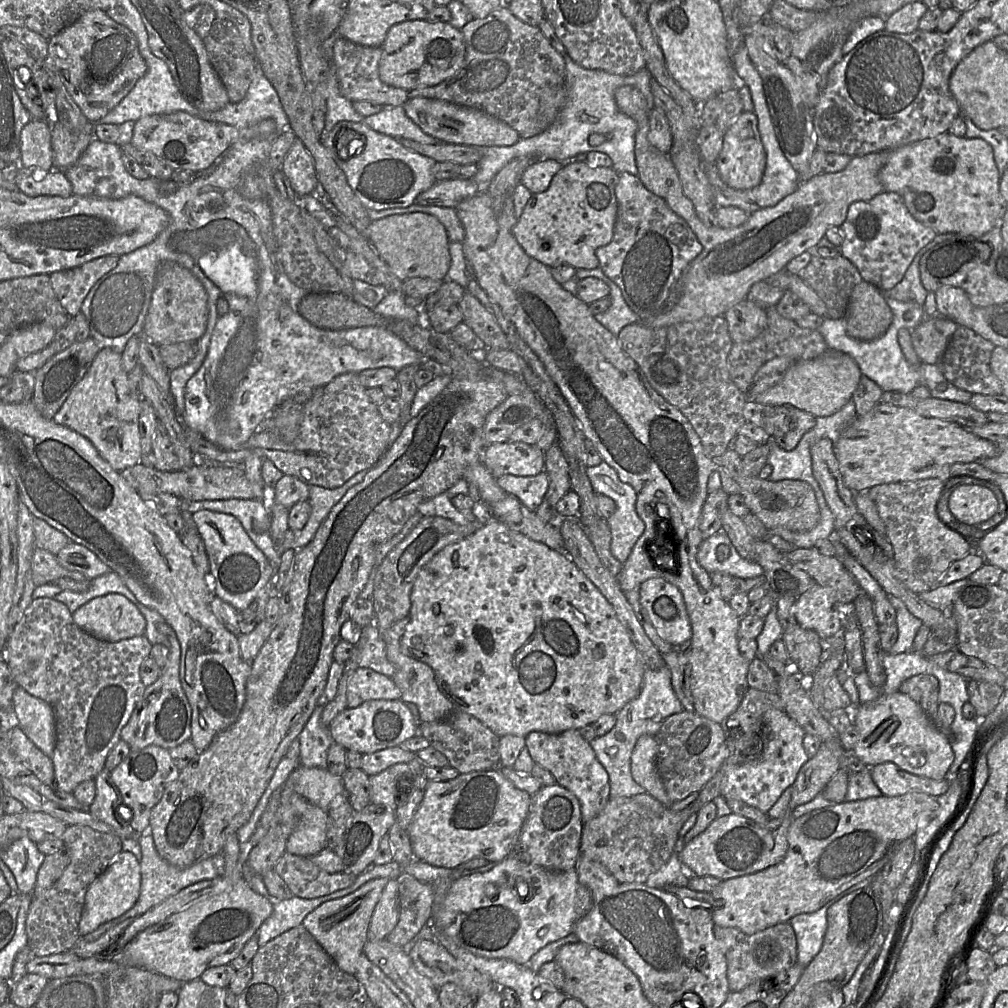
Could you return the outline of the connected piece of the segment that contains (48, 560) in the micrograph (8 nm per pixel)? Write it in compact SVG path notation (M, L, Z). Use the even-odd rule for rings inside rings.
M36 547L33 556L32 579L36 586L52 584L59 578L68 577L76 581L83 579L80 572L70 571L64 568L53 553Z

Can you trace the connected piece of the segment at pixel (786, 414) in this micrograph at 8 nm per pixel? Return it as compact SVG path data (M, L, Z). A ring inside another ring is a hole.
M791 404L775 406L774 412L774 433L772 439L786 451L794 449L803 435L811 430L816 424L816 417L812 414L796 408Z

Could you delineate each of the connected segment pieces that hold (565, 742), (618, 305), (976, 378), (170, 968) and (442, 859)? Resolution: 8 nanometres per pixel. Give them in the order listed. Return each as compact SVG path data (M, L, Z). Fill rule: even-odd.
M569 729L558 734L532 731L525 737L525 746L536 764L547 769L557 784L578 798L583 824L604 809L610 797L609 776L579 730Z
M600 267L576 270L576 278L578 281L586 277L599 278L609 286L610 307L605 312L594 315L609 331L618 336L622 328L626 325L641 321L638 314L627 305L617 284L605 276Z
M959 325L937 363L945 378L959 389L972 394L996 395L1002 385L990 368L990 358L996 346L966 326Z
M237 832L232 833L226 840L223 856L225 860L224 874L219 877L218 888L207 898L192 904L181 911L169 916L163 921L148 927L138 934L118 955L117 963L143 968L183 983L201 978L202 973L210 967L231 964L241 952L248 940L257 932L262 923L273 911L273 900L253 891L243 876L240 863L240 842Z
M498 769L459 774L447 781L428 780L424 798L407 828L414 856L450 869L477 857L493 864L500 862L515 849L531 799Z

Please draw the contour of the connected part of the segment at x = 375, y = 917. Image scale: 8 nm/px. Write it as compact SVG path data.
M390 879L374 908L368 928L368 940L385 939L395 928L398 919L398 882L395 879Z

